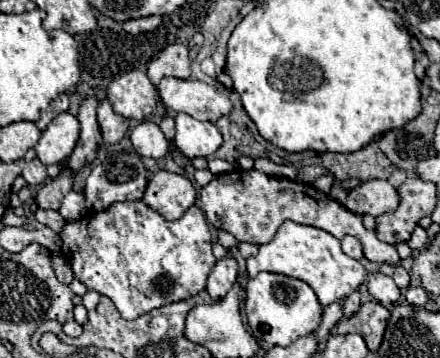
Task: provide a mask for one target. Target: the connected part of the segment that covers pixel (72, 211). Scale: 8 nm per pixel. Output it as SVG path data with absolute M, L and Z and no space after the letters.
M70 191L64 199L62 199L62 205L60 205L60 215L66 219L66 221L76 221L76 219L82 219L86 215L86 209L84 209L84 195L82 193L76 193L76 191Z

